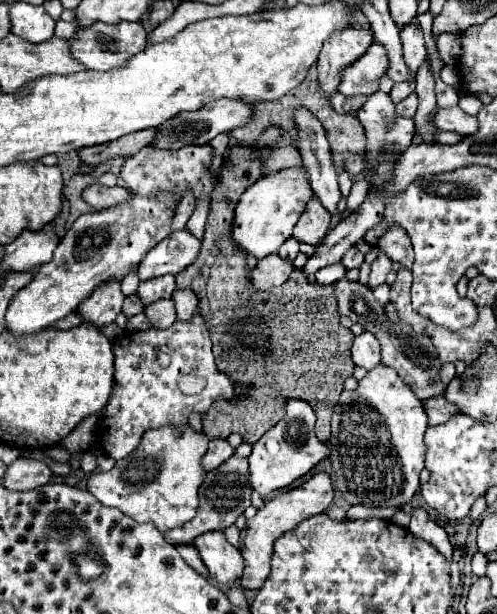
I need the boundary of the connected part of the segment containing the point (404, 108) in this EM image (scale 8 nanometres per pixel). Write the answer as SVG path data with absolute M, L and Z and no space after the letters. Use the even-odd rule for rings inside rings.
M410 93L404 101L400 101L400 103L396 105L396 111L398 111L398 115L402 115L402 117L414 117L416 107L418 107L418 95L416 95L416 93Z

